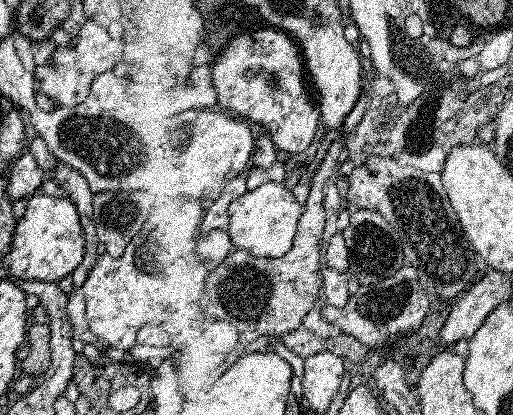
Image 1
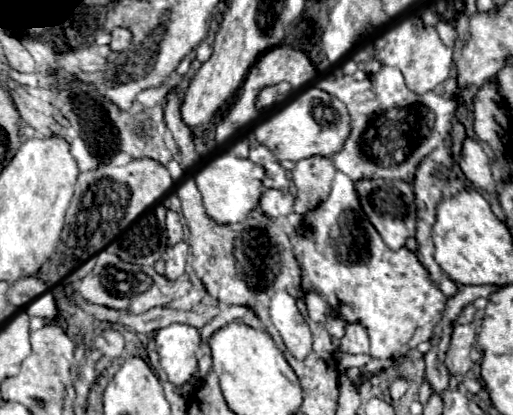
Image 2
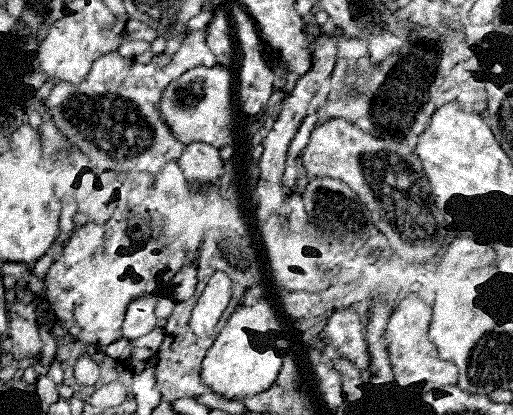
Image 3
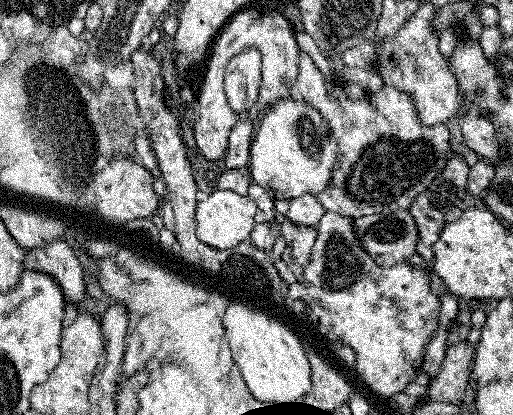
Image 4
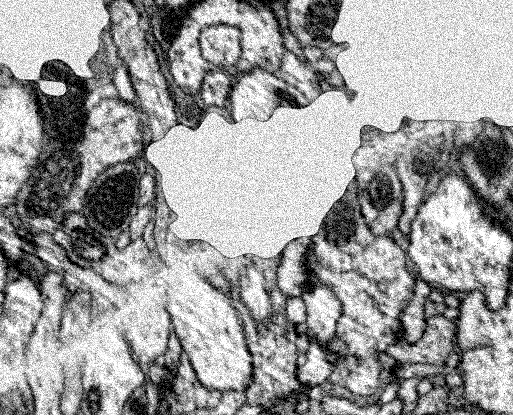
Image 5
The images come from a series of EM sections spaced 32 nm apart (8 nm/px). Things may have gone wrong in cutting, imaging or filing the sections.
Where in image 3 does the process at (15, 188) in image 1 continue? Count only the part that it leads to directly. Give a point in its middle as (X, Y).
(25, 141)

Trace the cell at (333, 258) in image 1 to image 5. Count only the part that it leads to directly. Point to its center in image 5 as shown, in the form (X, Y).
(147, 186)

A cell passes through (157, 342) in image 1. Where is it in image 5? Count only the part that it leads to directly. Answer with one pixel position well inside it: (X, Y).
(324, 306)

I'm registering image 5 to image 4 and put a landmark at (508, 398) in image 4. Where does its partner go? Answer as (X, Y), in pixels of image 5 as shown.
(492, 363)

